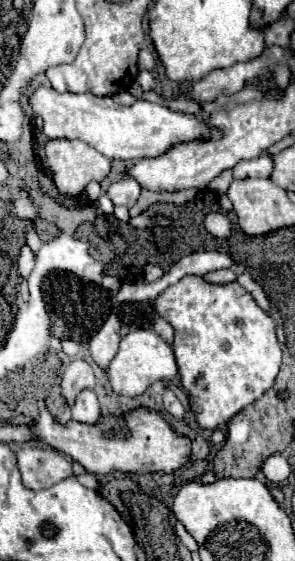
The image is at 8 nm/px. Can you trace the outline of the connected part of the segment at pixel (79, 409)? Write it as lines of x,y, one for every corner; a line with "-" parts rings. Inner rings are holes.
84,388
76,396
72,404
72,420
86,422
86,424
96,424
96,420
100,420
100,406
98,406
98,398
94,390

